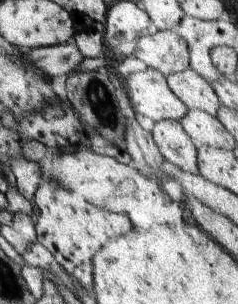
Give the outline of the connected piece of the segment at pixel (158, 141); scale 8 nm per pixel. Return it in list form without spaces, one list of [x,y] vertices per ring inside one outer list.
[[[179,120],[155,122],[152,139],[167,163],[185,173],[199,174],[197,148]]]

